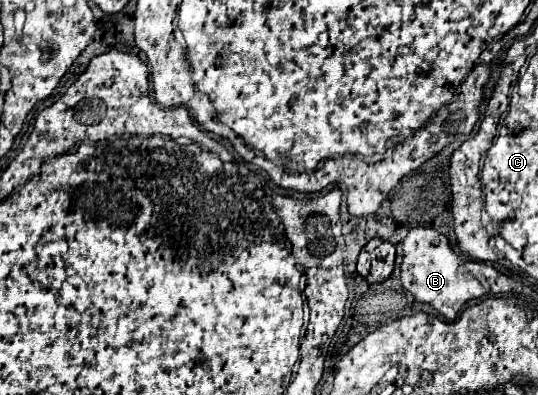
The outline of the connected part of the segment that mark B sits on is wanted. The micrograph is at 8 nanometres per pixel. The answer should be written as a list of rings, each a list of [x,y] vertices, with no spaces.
[[[416,226],[408,232],[408,236],[402,242],[404,260],[402,260],[402,286],[412,292],[420,302],[432,304],[444,318],[454,320],[460,312],[460,308],[472,300],[482,296],[496,296],[496,294],[518,294],[522,290],[522,284],[516,282],[512,276],[506,276],[498,272],[494,266],[476,262],[476,260],[464,260],[458,256],[450,244],[448,238],[436,232],[434,228]]]

